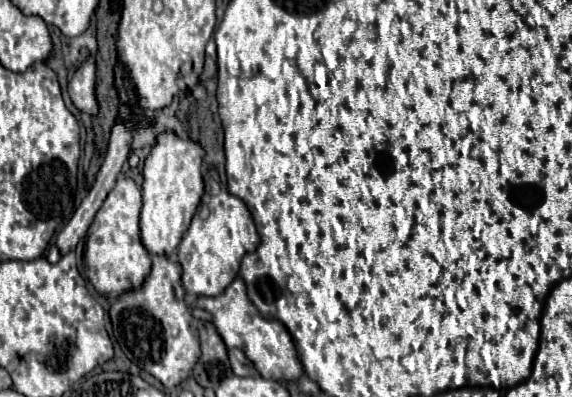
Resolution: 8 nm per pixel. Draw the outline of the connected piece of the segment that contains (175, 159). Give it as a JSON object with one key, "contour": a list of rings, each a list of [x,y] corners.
{"contour":[[[164,131],[162,135],[156,137],[156,145],[146,157],[142,171],[144,205],[140,213],[140,233],[148,253],[170,255],[178,247],[204,193],[202,177],[204,155],[206,151],[198,141],[182,139],[174,131]]]}

